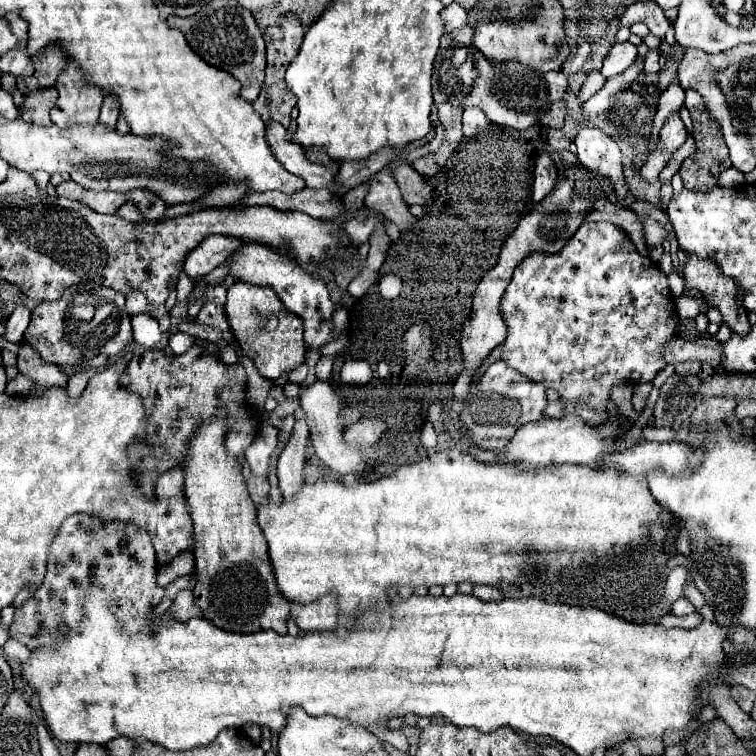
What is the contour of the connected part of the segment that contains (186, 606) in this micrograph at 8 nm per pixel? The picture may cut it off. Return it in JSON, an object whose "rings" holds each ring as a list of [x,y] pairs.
{"rings":[[[181,589],[177,597],[173,599],[173,605],[169,607],[167,615],[177,621],[188,621],[191,617],[203,617],[201,611],[193,603],[193,593],[189,589]]]}

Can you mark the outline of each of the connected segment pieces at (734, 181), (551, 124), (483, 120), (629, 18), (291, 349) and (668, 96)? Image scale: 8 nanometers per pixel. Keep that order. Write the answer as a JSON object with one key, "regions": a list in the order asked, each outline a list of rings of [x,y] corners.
{"regions":[[[[731,167],[731,169],[727,169],[727,171],[719,177],[719,185],[721,185],[721,187],[735,187],[735,185],[743,183],[743,179],[745,179],[745,173],[741,173],[739,169]]],[[[555,101],[551,105],[551,109],[541,117],[541,125],[547,127],[547,129],[561,129],[563,121],[565,121],[565,115],[567,115],[565,101]]],[[[465,107],[463,113],[463,135],[465,137],[475,137],[481,131],[485,131],[491,125],[491,121],[487,119],[487,115],[477,109],[477,107]]],[[[637,1],[637,3],[629,5],[625,9],[625,13],[621,15],[619,21],[621,21],[623,27],[631,27],[633,23],[639,23],[641,21],[659,39],[665,39],[667,29],[671,25],[671,21],[665,17],[665,11],[655,1]]],[[[237,281],[227,291],[225,315],[243,353],[253,359],[257,371],[267,379],[277,379],[281,373],[297,369],[305,361],[303,323],[297,315],[283,307],[283,301],[269,287],[255,287]]],[[[675,77],[675,81],[669,83],[669,89],[661,91],[659,95],[659,103],[657,103],[657,113],[653,119],[650,132],[651,142],[654,144],[661,131],[661,125],[665,125],[665,119],[669,119],[671,113],[677,111],[677,107],[683,107],[685,103],[685,91],[679,85],[679,79]]]]}

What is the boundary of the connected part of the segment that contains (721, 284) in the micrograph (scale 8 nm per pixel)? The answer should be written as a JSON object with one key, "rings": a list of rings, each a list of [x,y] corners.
{"rings":[[[689,255],[683,277],[691,289],[695,289],[707,303],[719,309],[723,315],[723,323],[731,327],[731,331],[745,337],[751,331],[747,321],[747,313],[741,305],[737,305],[739,287],[729,277],[721,275],[719,267],[709,259],[699,259],[697,255]]]}

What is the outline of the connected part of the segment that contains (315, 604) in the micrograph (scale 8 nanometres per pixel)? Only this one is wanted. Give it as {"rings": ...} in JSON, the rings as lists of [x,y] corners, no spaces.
{"rings":[[[323,595],[311,603],[299,605],[291,603],[291,619],[303,631],[333,631],[337,627],[337,599],[333,595]]]}

